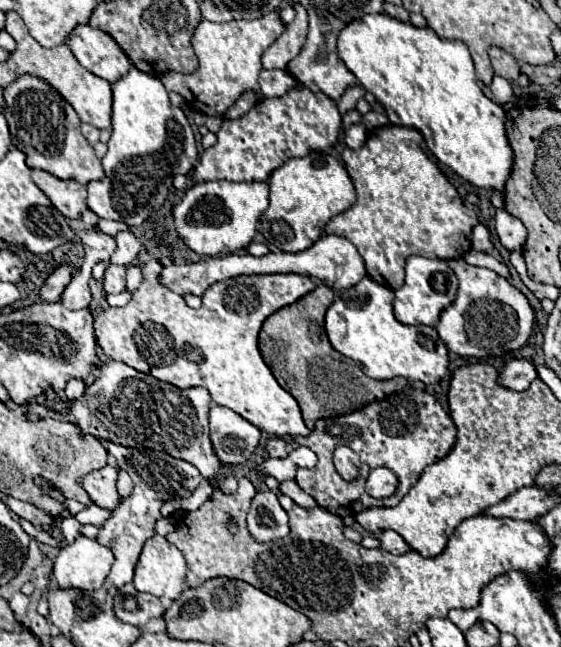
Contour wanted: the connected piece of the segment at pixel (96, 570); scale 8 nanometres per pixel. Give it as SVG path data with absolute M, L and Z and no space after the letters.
M78 536L72 544L60 548L60 554L54 560L54 576L60 588L80 588L80 590L98 590L110 568L114 564L114 552L108 546L102 546L98 540Z

